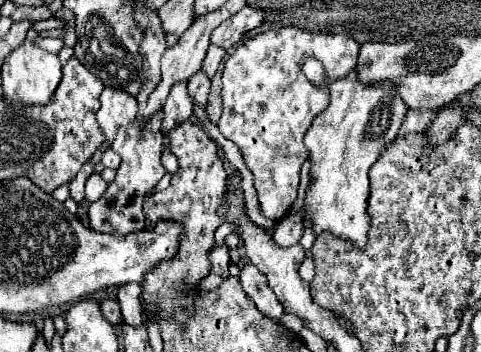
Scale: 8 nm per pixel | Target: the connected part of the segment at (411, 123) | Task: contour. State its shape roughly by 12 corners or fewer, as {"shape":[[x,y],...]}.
{"shape":[[407,110],[399,136],[423,132],[435,112]]}

